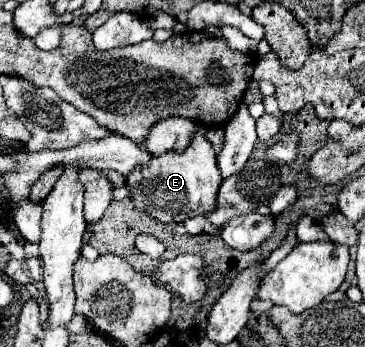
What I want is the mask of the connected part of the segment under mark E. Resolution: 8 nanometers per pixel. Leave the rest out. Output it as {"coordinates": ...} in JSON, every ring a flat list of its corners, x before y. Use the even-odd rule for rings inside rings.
{"coordinates":[[199,127,185,153,151,155,147,167,137,167,127,177,127,185,133,189,131,199,135,207,143,209,161,223,181,223,197,215,207,215,207,211,215,211,215,199,221,181,223,177,217,167,215,151,207,141,203,127]]}

